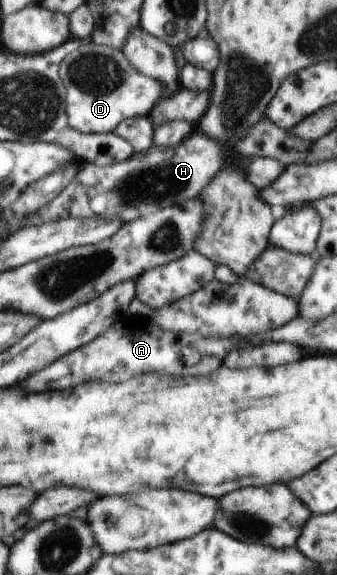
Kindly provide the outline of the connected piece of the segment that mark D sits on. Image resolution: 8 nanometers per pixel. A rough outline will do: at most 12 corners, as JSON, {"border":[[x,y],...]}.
{"border":[[95,43],[58,66],[68,125],[111,133],[164,92]]}

